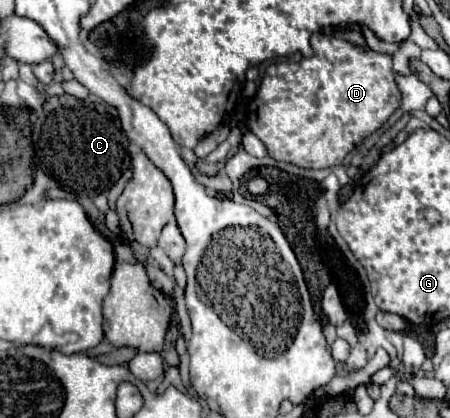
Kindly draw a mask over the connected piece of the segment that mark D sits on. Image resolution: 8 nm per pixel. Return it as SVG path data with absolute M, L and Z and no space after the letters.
M321 32L311 36L311 48L313 56L309 58L301 58L299 62L277 62L265 70L261 86L250 100L248 128L265 144L267 154L275 160L299 168L333 168L341 164L357 144L381 128L399 106L401 94L393 80L389 54L335 36L323 36Z

